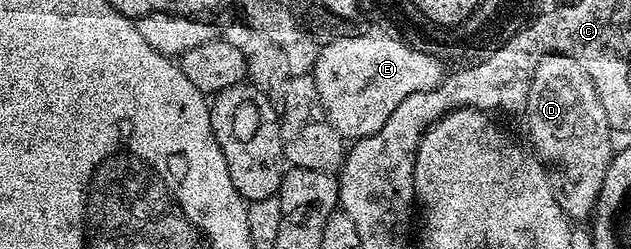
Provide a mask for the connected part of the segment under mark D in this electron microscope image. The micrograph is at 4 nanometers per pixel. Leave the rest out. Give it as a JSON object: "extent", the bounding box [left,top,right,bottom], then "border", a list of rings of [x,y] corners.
{"extent":[525,54,615,222],"border":[[[567,54],[542,58],[531,78],[525,117],[532,151],[547,169],[561,210],[575,222],[590,219],[615,151],[605,106],[582,63]]]}

